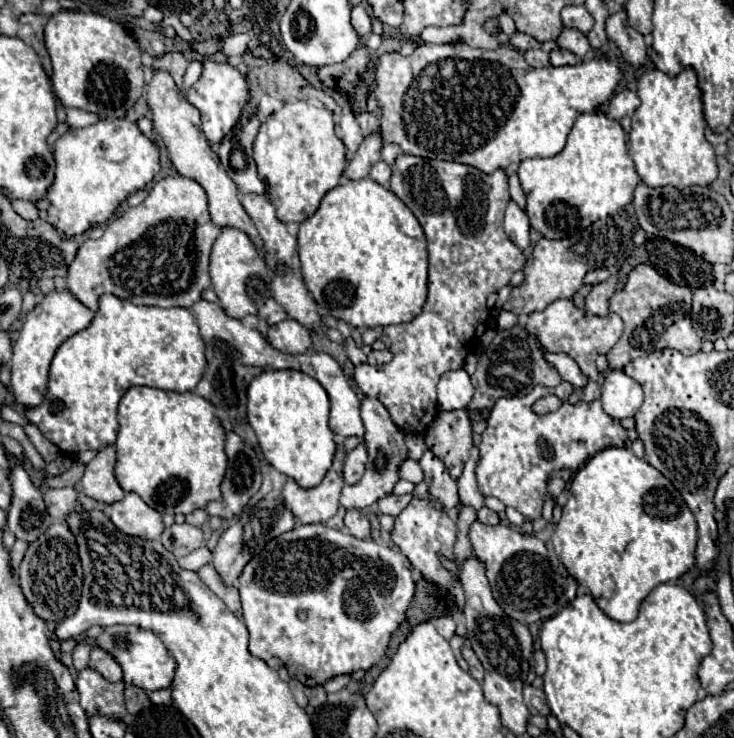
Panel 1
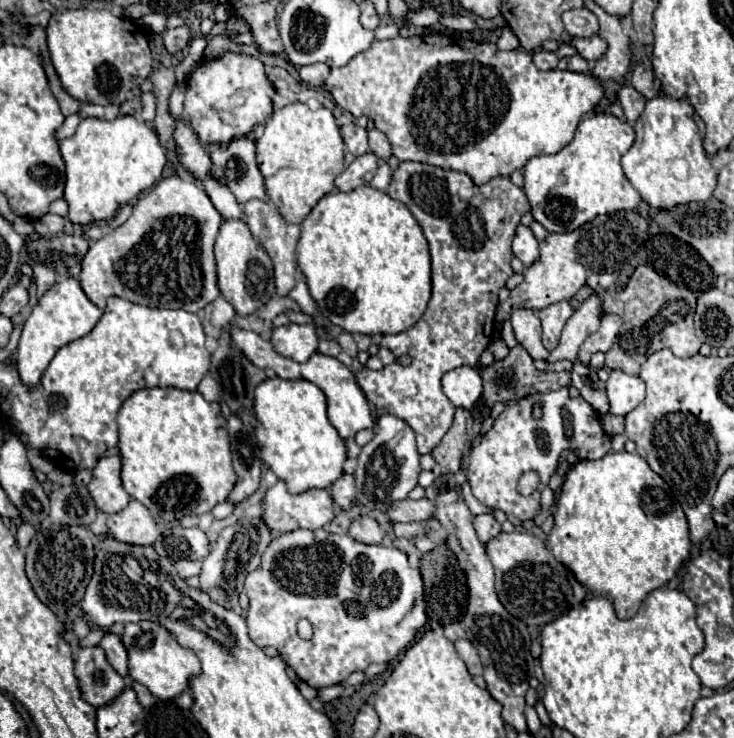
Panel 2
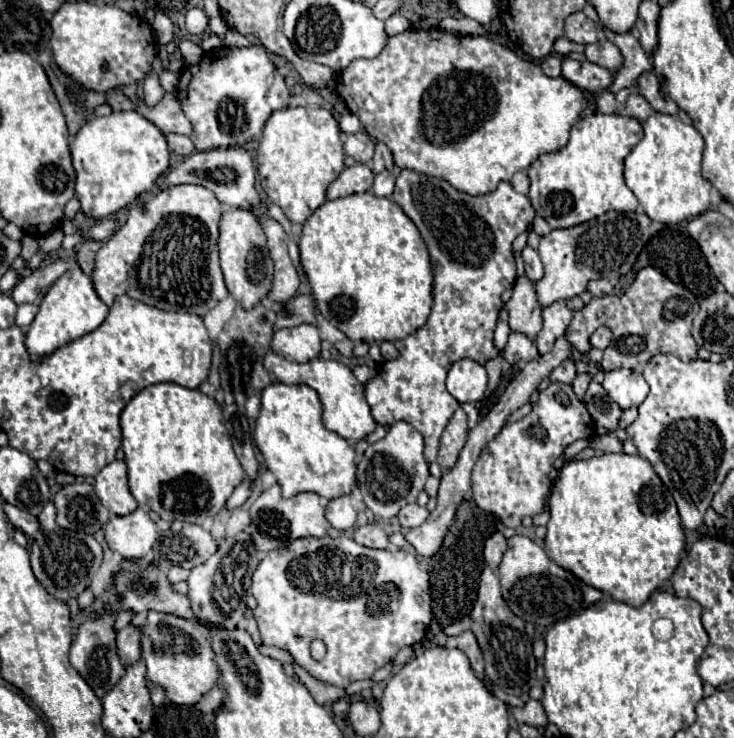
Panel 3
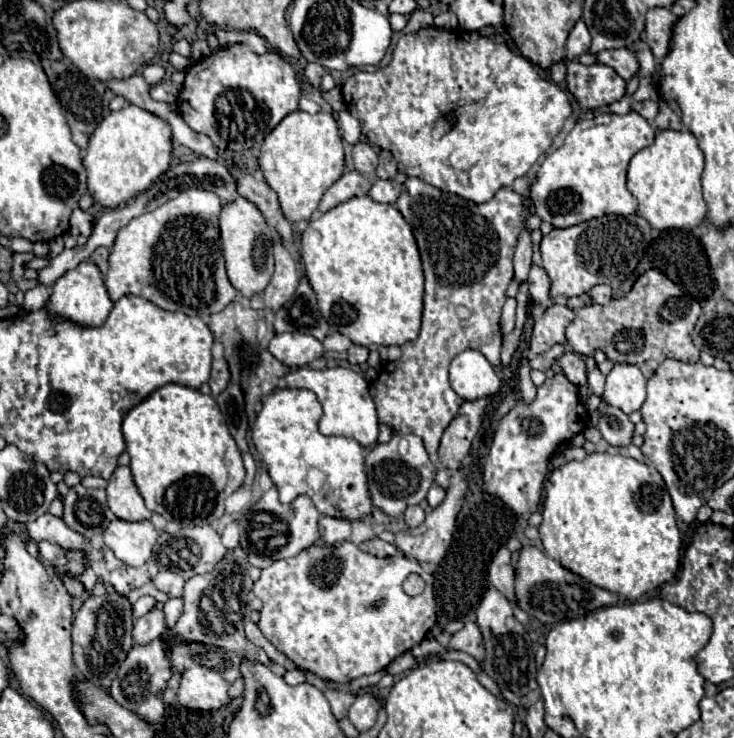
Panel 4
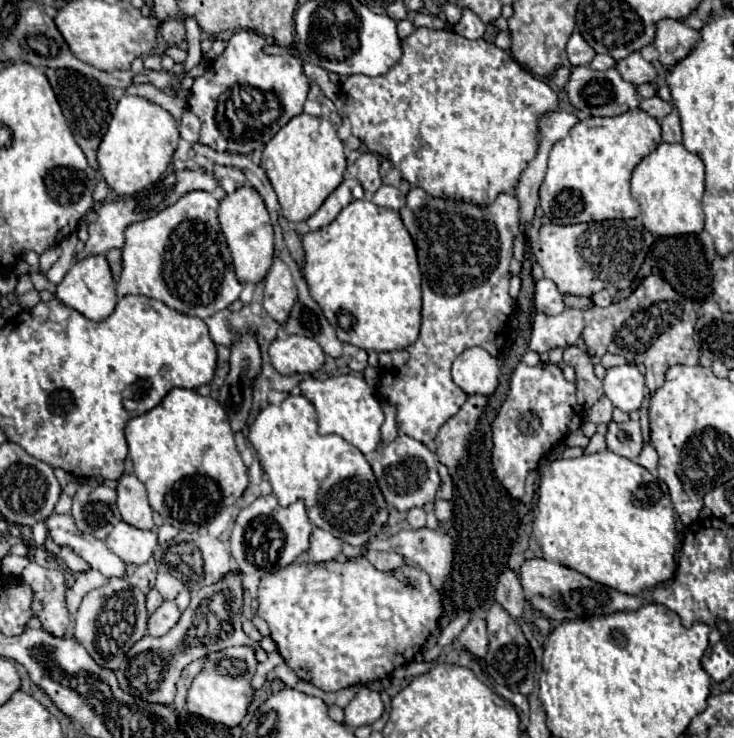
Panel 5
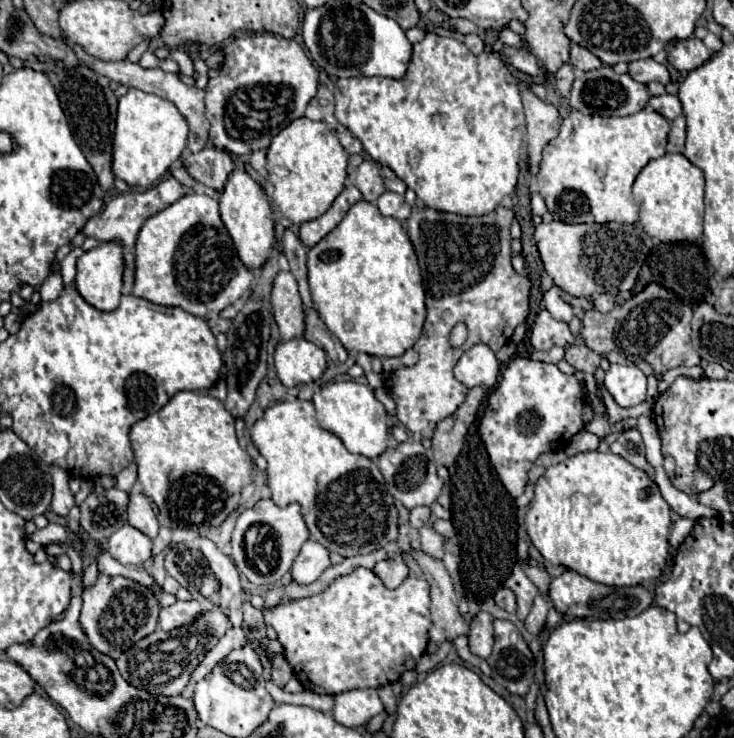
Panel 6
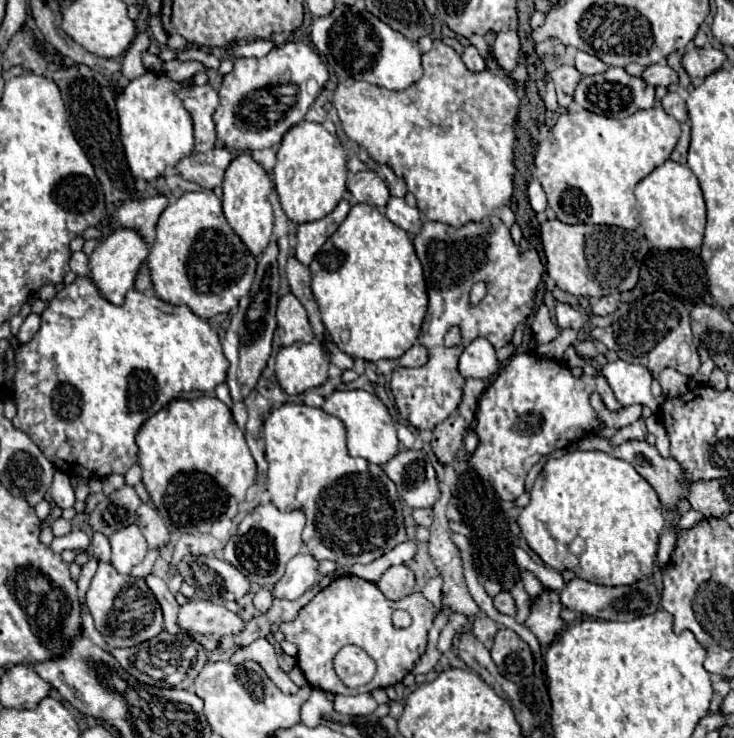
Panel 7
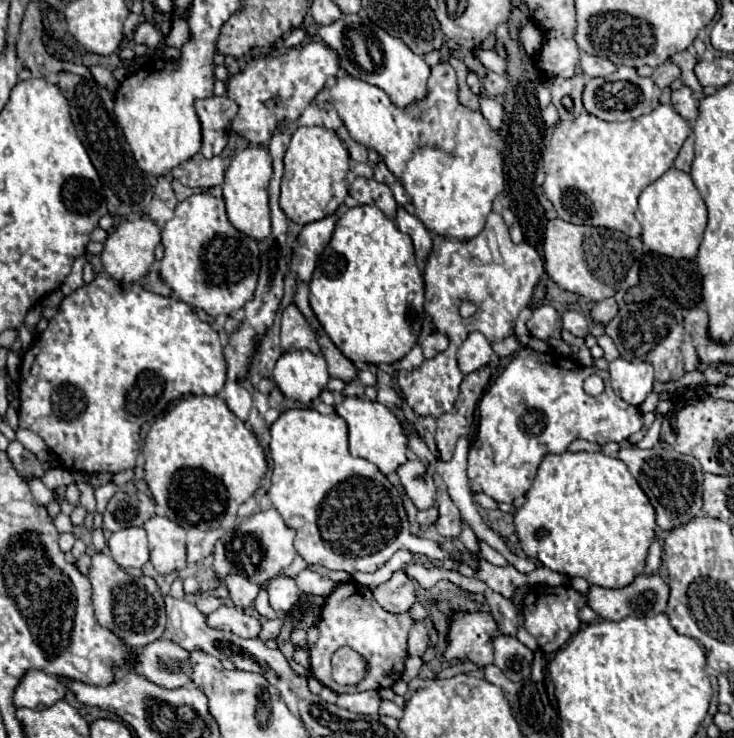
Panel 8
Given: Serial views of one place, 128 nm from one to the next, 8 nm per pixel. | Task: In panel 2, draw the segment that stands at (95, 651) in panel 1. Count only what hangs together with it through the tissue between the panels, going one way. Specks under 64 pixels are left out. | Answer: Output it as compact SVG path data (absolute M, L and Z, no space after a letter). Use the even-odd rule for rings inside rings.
M108 634L102 638L100 646L106 650L108 662L116 668L116 672L120 672L120 676L128 676L128 652L122 644L122 638L116 634Z

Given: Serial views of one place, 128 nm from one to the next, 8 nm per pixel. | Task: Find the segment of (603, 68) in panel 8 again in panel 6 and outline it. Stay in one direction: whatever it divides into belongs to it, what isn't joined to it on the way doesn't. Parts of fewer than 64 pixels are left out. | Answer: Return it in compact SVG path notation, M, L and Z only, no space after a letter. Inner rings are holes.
M572 44L572 48L570 48L570 62L572 62L578 70L584 70L584 72L596 70L596 68L602 66L602 62L600 62L592 52L588 52L586 48L582 48L582 46L578 46L578 44Z

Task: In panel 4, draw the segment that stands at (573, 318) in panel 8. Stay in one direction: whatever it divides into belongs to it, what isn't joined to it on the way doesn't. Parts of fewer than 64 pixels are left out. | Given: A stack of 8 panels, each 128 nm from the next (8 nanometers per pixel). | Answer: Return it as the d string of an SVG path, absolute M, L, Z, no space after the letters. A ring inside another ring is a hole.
M532 266L532 268L530 268L528 284L530 284L532 302L534 302L538 308L546 310L546 308L550 308L550 306L556 302L556 300L550 296L550 278L548 278L548 274L546 274L542 268L538 268L538 266Z

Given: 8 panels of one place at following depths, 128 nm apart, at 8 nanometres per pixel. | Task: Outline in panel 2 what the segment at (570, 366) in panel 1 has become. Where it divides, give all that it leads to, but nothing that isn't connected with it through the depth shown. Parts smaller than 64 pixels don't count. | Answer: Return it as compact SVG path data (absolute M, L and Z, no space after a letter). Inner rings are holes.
M514 306L512 314L510 314L510 322L512 322L512 328L514 328L516 340L526 348L526 352L532 358L546 360L548 352L544 350L544 346L540 342L542 326L540 326L538 312L532 310L532 308L526 308L526 306ZM576 362L572 370L572 386L580 390L580 396L594 408L594 412L598 412L600 416L610 412L606 384L596 376L596 370Z

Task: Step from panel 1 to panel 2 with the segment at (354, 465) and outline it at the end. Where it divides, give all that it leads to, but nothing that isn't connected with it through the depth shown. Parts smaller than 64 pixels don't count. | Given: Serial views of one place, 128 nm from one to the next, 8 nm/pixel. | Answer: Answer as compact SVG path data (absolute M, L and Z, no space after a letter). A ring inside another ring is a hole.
M344 474L340 480L336 480L336 484L330 486L330 496L332 496L338 510L344 510L344 512L350 510L354 506L354 500L356 500L354 476Z

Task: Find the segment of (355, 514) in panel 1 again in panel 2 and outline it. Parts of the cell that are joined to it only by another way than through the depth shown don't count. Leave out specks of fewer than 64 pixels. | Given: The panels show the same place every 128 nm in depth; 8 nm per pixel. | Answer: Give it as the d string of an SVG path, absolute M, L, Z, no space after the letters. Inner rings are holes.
M360 516L352 526L348 536L362 544L382 544L384 540L384 530L378 526L378 522L370 516Z

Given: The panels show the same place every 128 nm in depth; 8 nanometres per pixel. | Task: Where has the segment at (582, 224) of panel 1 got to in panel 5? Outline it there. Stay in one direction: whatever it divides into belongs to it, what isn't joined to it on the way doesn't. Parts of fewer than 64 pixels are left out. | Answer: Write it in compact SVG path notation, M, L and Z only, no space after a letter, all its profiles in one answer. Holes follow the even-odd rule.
M628 110L620 116L612 116L612 118L586 118L580 120L578 124L572 126L572 132L564 138L558 140L552 150L550 150L550 160L548 160L548 172L544 176L544 182L540 186L540 206L544 210L544 214L550 218L552 224L578 224L578 222L602 222L602 220L610 220L610 218L620 218L620 220L628 220L628 218L636 218L638 214L638 204L636 200L630 196L630 178L634 168L642 162L642 158L646 158L650 152L654 152L658 148L658 144L662 142L660 138L660 124L656 118L648 116L644 110Z

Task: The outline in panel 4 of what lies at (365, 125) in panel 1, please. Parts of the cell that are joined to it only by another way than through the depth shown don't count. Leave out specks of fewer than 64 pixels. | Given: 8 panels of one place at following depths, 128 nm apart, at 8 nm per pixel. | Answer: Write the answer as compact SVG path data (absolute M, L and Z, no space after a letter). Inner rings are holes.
M382 150L380 152L380 164L378 164L378 170L376 170L376 176L382 178L382 180L392 180L396 176L396 160L394 156L388 152L388 150Z

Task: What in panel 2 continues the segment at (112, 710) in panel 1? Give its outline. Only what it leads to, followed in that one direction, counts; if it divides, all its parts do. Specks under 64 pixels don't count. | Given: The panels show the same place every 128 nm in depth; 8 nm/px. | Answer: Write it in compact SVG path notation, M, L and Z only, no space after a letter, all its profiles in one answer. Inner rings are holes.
M100 646L80 648L76 658L76 678L84 700L96 708L108 704L108 700L118 696L126 686L126 680L110 666Z

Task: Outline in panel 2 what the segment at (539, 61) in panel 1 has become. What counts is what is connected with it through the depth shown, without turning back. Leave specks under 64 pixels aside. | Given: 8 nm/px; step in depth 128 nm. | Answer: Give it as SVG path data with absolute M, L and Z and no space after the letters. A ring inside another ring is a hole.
M540 50L540 52L534 52L532 58L540 70L556 70L556 66L558 66L558 56L554 52Z

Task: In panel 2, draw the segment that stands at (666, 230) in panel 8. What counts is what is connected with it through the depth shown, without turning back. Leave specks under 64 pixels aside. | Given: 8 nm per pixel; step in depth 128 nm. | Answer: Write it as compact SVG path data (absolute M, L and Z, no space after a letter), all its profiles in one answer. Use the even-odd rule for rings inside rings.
M666 94L648 100L634 124L636 142L622 156L626 178L652 212L672 210L688 202L706 202L716 188L716 170L704 152L702 134L688 112L694 112L688 100L674 100Z

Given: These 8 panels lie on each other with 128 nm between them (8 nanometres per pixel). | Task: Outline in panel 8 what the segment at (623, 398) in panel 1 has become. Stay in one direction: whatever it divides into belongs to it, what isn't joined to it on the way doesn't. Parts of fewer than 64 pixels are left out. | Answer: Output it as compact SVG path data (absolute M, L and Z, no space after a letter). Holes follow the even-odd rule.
M618 358L610 362L610 384L614 392L624 398L628 404L640 406L644 398L652 392L654 384L654 368L648 362L628 362Z

